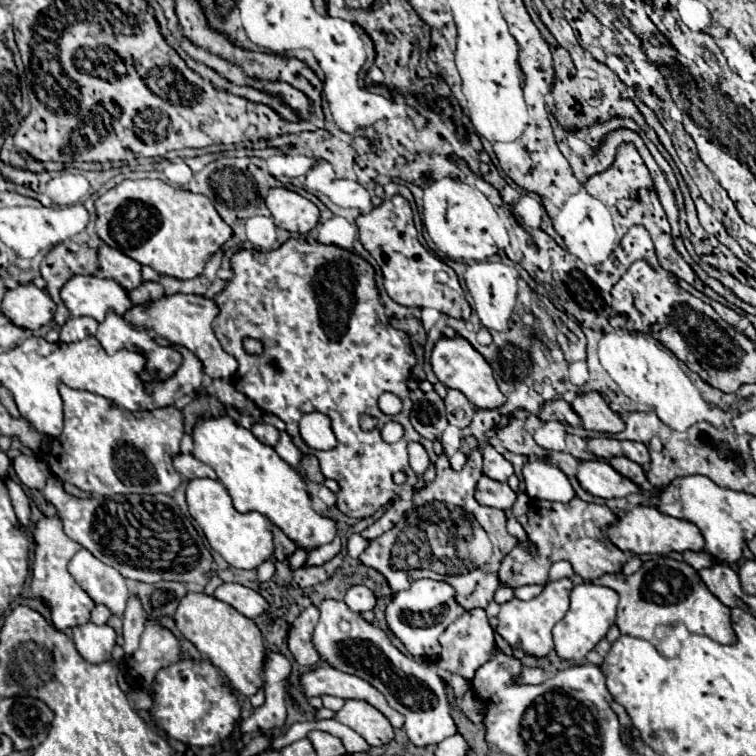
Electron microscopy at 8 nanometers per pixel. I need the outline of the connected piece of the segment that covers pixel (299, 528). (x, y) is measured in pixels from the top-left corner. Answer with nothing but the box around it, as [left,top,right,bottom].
[194,414,336,552]

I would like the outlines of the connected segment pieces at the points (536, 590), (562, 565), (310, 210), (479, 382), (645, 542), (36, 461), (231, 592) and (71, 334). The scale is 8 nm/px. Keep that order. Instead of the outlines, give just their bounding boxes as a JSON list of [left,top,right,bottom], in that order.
[[514,585,544,600],[548,560,585,586],[266,188,320,234],[432,336,506,410],[606,506,704,554],[12,456,50,490],[212,584,268,620],[60,316,98,342]]

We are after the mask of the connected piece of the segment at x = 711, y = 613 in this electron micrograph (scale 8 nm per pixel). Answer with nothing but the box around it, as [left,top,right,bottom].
[594,556,736,644]

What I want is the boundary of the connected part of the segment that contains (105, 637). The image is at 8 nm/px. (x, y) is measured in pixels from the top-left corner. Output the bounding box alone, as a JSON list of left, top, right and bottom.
[74,622,116,664]

